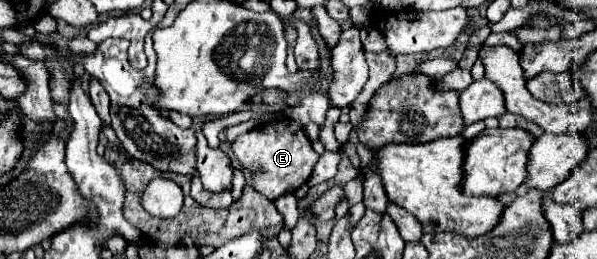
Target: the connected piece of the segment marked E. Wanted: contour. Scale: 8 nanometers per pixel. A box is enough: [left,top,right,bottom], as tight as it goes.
[233,117,319,201]

